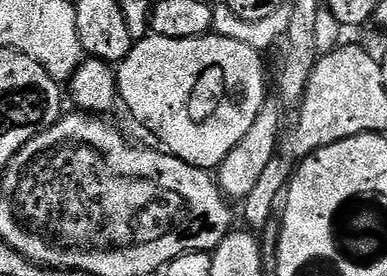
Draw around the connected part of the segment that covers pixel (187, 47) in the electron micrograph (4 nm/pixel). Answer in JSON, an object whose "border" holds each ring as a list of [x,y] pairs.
{"border":[[[149,34],[145,40],[133,43],[128,57],[116,68],[118,100],[150,135],[164,143],[163,151],[195,168],[216,170],[226,154],[246,138],[246,130],[254,126],[254,118],[258,118],[265,100],[269,99],[264,58],[250,46],[225,36],[209,34],[193,40],[175,40]]]}

